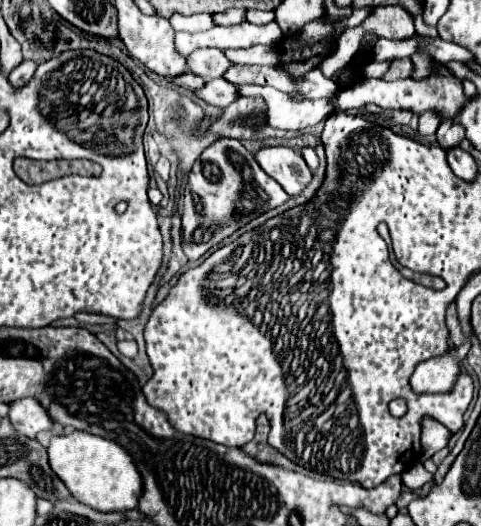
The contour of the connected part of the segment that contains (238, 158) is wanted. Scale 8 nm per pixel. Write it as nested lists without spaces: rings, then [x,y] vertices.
[[[218,139],[214,141],[194,163],[188,185],[184,191],[184,215],[182,215],[182,247],[190,261],[198,261],[204,253],[220,245],[226,237],[230,237],[234,231],[256,219],[260,213],[266,213],[274,207],[280,207],[286,203],[290,195],[270,177],[262,171],[258,161],[250,151],[244,149],[244,145],[236,139]]]

